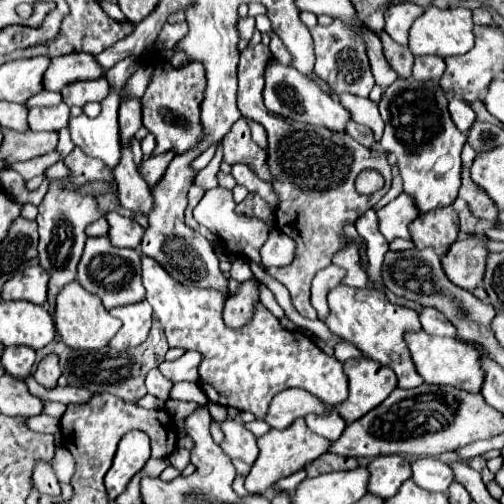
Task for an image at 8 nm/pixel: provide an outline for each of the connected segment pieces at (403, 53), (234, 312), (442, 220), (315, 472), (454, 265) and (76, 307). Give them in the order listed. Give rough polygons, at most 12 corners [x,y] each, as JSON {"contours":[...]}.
{"contours":[[[381,32],[383,54],[397,76],[411,78],[411,50]],[[259,280],[239,284],[239,294],[227,298],[223,320],[243,328],[259,302]],[[453,206],[419,214],[409,226],[417,248],[447,250],[459,238]],[[321,454],[307,466],[307,476],[353,470],[355,458]],[[485,236],[457,240],[443,256],[447,278],[473,290],[483,280]],[[77,280],[57,294],[53,320],[75,350],[103,348],[121,328]]]}

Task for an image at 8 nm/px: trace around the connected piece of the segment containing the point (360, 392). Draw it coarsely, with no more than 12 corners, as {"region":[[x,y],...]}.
{"region":[[347,360],[349,400],[337,412],[349,424],[397,388],[389,366]]}

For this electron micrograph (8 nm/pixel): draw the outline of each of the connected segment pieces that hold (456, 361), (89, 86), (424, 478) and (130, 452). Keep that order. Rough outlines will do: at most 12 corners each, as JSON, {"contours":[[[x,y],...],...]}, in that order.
{"contours":[[[405,336],[429,384],[481,392],[481,354],[457,338]],[[105,76],[77,80],[61,90],[67,106],[101,102],[109,94]],[[417,458],[413,482],[431,492],[447,492],[455,480],[449,464]],[[127,432],[105,476],[115,500],[151,456],[149,436]]]}

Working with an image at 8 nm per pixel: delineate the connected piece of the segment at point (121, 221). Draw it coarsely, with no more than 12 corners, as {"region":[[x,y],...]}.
{"region":[[109,212],[111,244],[137,248],[145,230],[135,220]]}

